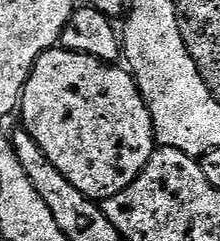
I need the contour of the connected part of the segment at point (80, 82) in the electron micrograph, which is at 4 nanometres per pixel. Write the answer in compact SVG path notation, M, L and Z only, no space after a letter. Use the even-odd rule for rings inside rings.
M54 47L34 62L34 65L30 68L29 78L22 92L18 94L16 113L17 116L22 116L22 121L26 124L27 129L25 129L25 132L28 134L30 140L34 142L34 145L37 146L44 157L52 163L54 170L58 172L69 185L76 187L76 191L80 191L80 195L91 199L101 199L103 197L116 195L116 191L120 191L141 172L152 152L151 127L146 104L142 101L137 87L134 86L134 81L130 73L128 73L125 68L119 67L119 69L117 69L118 67L119 66L114 63L98 61L95 57L90 57L87 53L79 53L65 47Z

